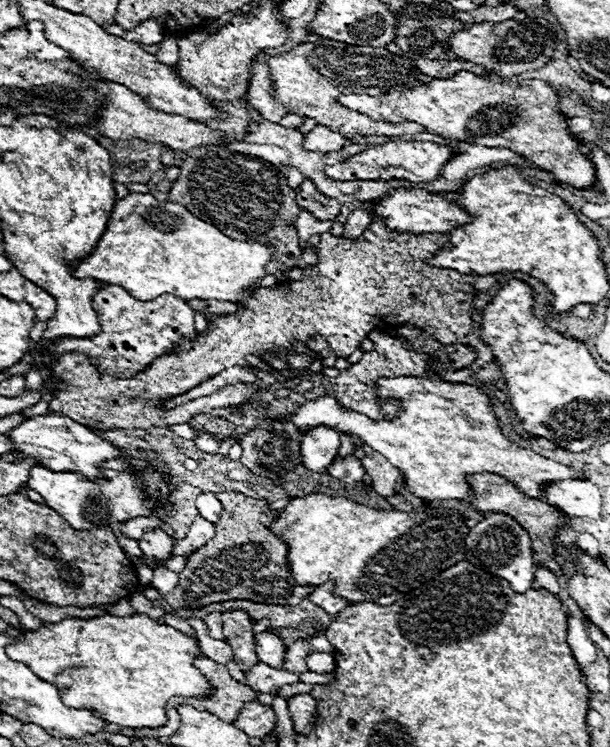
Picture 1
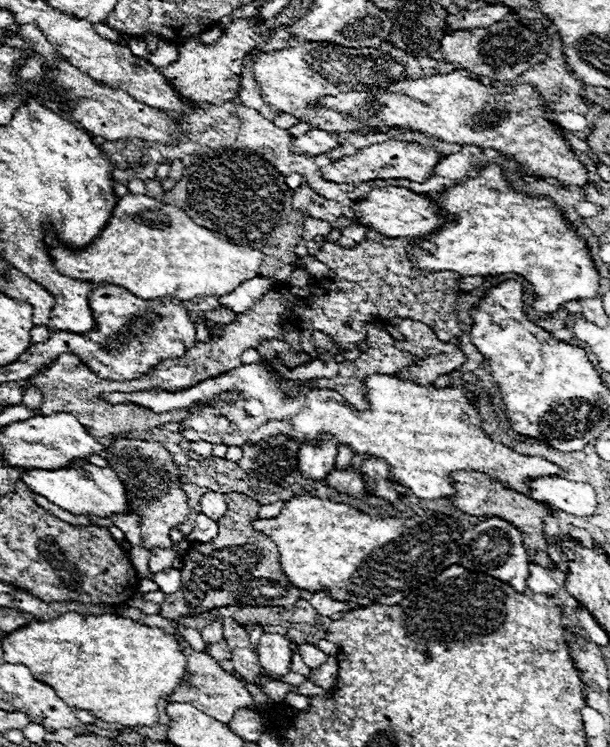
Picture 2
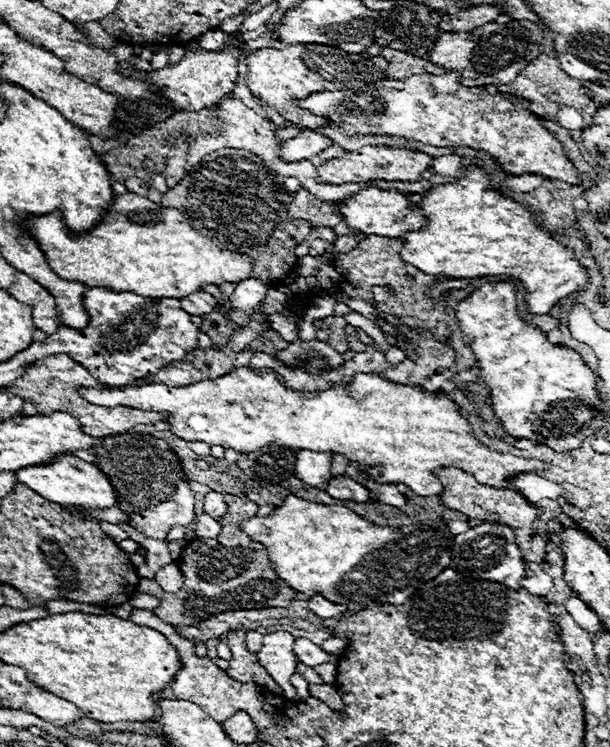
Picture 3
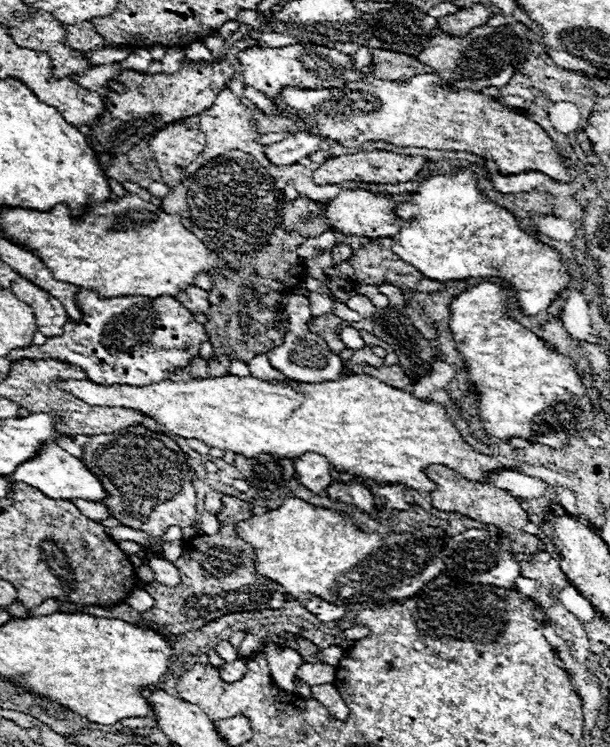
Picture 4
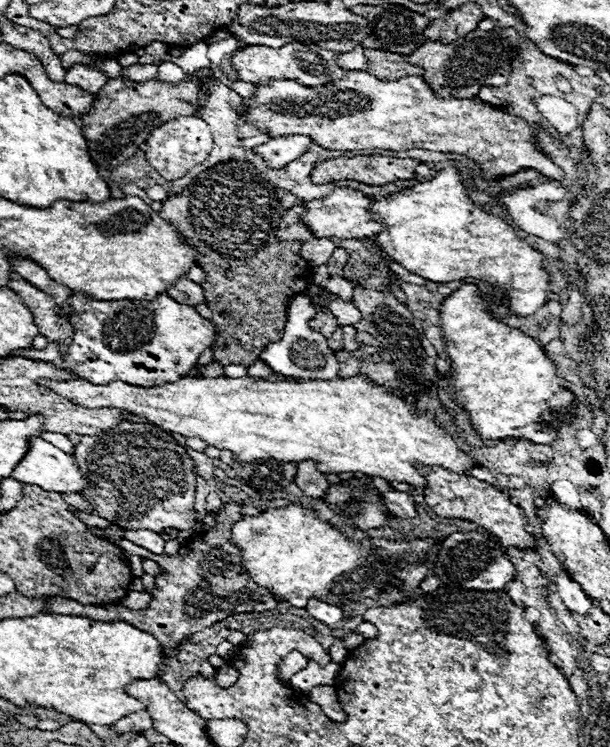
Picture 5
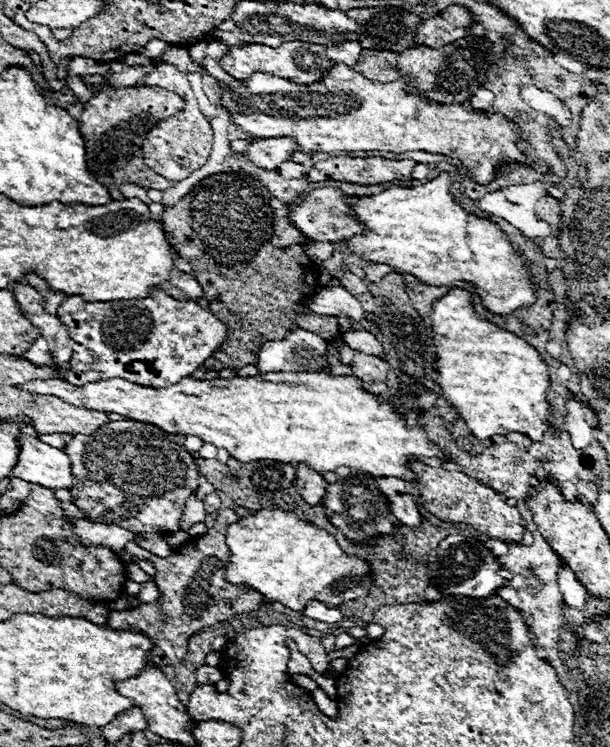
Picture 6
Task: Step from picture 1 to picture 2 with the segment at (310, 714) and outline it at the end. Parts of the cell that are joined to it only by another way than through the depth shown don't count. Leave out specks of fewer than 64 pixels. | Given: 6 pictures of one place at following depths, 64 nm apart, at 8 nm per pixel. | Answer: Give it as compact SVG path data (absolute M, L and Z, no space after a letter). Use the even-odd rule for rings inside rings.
M294 692L294 694L288 694L288 696L286 696L286 704L288 704L294 712L302 712L302 710L308 708L308 698Z

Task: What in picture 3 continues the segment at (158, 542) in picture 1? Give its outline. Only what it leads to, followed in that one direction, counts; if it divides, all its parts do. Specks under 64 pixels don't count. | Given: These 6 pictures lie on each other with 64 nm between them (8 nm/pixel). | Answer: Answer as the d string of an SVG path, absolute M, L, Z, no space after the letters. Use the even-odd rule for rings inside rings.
M138 432L106 436L94 446L94 456L98 458L96 466L108 474L118 492L120 510L128 514L130 526L142 536L166 540L170 528L192 522L194 494L188 486L180 460L164 440Z

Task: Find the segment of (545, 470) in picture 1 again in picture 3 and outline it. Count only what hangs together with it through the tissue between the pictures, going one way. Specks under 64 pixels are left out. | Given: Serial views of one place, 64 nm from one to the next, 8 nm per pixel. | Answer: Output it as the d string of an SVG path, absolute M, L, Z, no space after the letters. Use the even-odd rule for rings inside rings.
M242 366L222 378L202 380L180 388L170 388L164 384L148 384L140 388L126 386L118 390L78 388L78 392L88 402L100 406L130 406L148 412L168 412L170 414L168 424L172 426L172 432L188 442L198 440L210 446L234 448L238 452L254 452L266 444L278 442L280 446L294 450L314 450L314 452L330 450L334 454L344 454L350 462L354 460L360 462L360 466L382 464L384 472L382 476L376 478L378 482L406 484L418 496L438 496L444 492L446 486L442 486L442 482L434 476L436 468L458 468L478 478L478 482L486 482L490 486L506 486L514 474L530 474L546 468L542 460L528 460L496 452L478 442L472 436L472 426L458 412L458 406L450 396L442 392L422 392L420 386L414 384L406 386L388 382L378 374L356 374L350 382L350 388L338 384L324 392L298 392L284 386L274 376L266 378L266 370L260 370L260 374L256 374L252 368Z

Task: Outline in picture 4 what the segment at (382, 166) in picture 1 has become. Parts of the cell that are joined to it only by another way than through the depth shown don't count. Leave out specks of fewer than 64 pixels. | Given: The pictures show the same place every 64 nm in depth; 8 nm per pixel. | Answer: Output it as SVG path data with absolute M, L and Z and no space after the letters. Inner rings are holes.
M368 150L368 152L328 158L314 172L314 182L316 184L340 184L340 182L346 182L346 180L352 180L352 182L374 182L374 184L410 182L410 180L418 178L418 174L420 174L420 170L424 168L426 162L428 160L424 156L404 156L404 154L394 154L394 152L386 152L386 150Z

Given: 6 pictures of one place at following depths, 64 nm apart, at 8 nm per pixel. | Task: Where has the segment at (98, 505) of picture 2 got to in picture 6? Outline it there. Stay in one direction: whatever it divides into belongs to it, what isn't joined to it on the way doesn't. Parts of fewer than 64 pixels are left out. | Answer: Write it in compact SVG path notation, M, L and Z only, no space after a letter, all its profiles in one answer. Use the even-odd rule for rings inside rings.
M24 434L18 440L20 458L12 468L14 478L26 480L30 484L40 484L50 490L74 486L70 458L62 450Z

